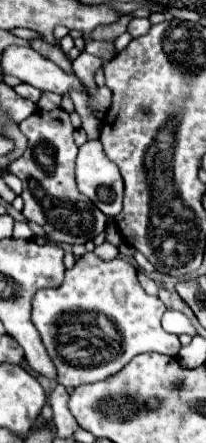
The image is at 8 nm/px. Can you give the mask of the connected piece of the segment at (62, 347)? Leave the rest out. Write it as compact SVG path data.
M85 253L81 259L77 259L73 269L65 271L65 279L57 289L45 289L35 293L31 307L31 321L37 327L45 351L49 353L57 369L57 381L69 389L83 383L97 383L115 375L139 353L155 351L169 357L175 357L179 353L177 335L171 335L161 327L161 315L165 313L165 305L159 297L151 297L141 289L137 281L137 269L119 257L103 261L95 253Z

